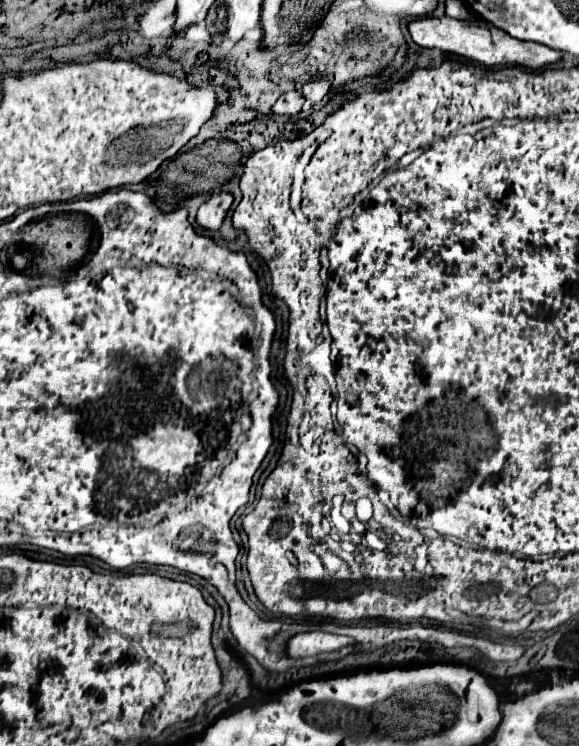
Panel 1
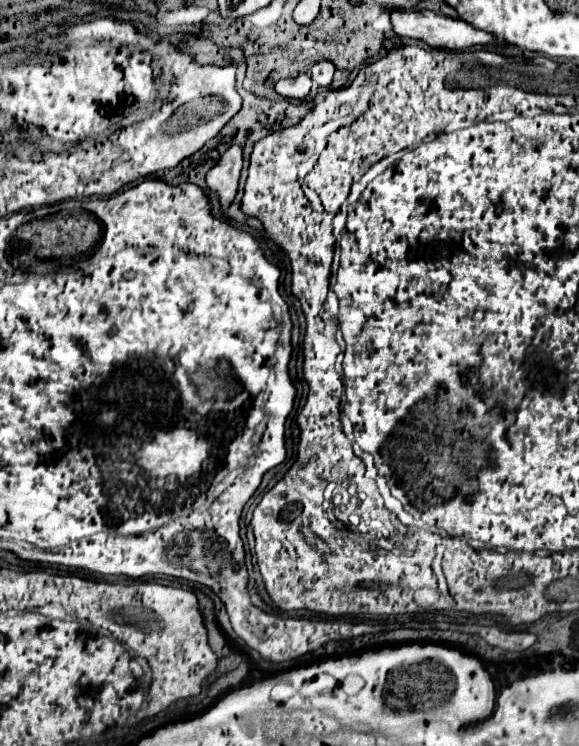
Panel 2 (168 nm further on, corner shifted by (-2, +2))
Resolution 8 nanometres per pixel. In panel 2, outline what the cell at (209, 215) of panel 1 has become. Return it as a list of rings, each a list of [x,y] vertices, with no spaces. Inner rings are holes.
[[[232,146],[218,160],[218,164],[206,174],[206,184],[218,196],[222,212],[228,210],[238,192],[240,170],[242,170],[242,150],[240,146]]]

